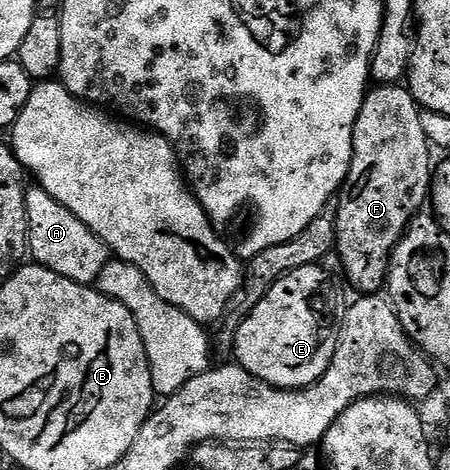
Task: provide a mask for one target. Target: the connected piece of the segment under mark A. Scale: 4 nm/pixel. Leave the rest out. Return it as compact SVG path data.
M27 187L26 209L30 231L29 259L41 268L52 270L60 278L87 286L97 285L100 274L112 259L106 243L96 238L96 234L92 234L92 230L88 230L88 226L84 226L76 214L72 214L72 210L60 206L60 202L56 202L56 198L52 198L52 194L42 188Z

